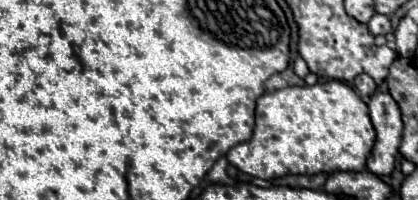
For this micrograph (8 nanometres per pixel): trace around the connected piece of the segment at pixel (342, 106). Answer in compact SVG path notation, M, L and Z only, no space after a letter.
M320 80L314 86L286 86L274 92L264 92L256 100L256 126L248 142L242 142L226 152L226 160L238 170L274 180L286 174L318 174L318 172L360 172L366 168L366 158L374 146L376 132L368 116L368 106L360 96L340 80Z

